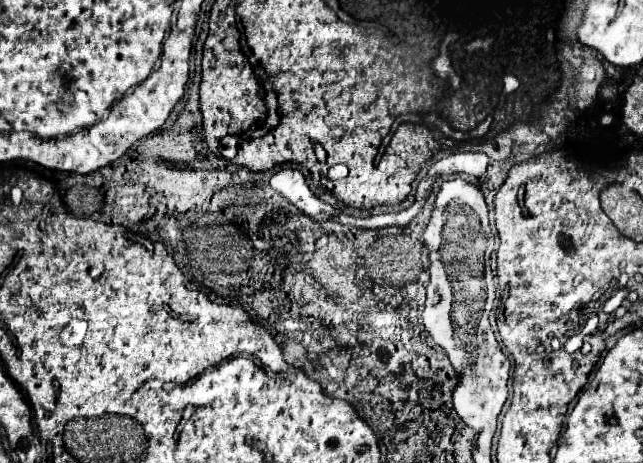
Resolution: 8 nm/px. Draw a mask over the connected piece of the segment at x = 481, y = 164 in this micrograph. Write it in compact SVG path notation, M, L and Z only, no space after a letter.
M457 152L449 154L435 164L431 164L429 172L433 174L467 174L481 178L487 172L489 158L481 152Z

